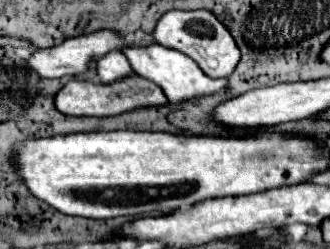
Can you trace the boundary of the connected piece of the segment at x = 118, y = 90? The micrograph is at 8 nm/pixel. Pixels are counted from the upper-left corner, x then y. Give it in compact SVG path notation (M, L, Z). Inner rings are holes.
M127 77L121 79L113 85L95 85L91 81L79 81L71 79L57 95L55 95L55 107L63 115L71 117L115 117L121 113L129 113L141 107L163 107L167 105L167 97L163 95L161 87L155 83L149 83L147 79L137 77Z

